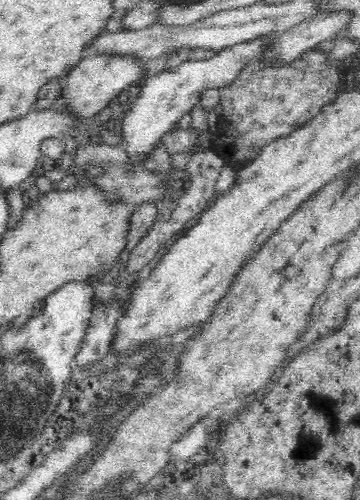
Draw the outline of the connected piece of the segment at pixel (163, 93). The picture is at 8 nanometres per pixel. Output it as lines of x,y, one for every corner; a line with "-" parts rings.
265,42
238,43
232,45
230,49
216,52
210,59
200,62
192,59
182,63
176,62
166,71
159,72
155,76
150,75
144,87
140,89
136,101
122,119
121,146
127,153
129,171
134,171
132,167
143,167
162,137
174,130
182,116
200,102
204,91
225,88
252,59
262,57
267,51
267,47
262,43

